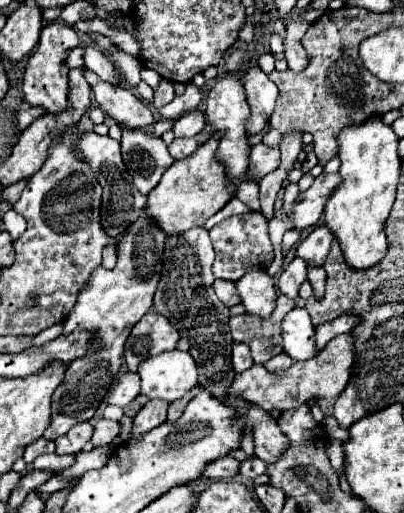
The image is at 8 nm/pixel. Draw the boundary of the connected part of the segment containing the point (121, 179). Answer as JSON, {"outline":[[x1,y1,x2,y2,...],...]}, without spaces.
{"outline":[[84,133,80,135,78,143,76,143,78,151,82,153,82,159,92,167,98,183,102,185,104,193,102,193,102,203,100,203,100,219,102,219,102,229,110,235,110,237,118,237,126,231,126,227,130,227,130,223,134,223,134,219,138,219,142,207,146,205,146,195,142,195,134,183,132,177,128,175,122,155,120,155,120,143,110,139,110,137,102,137,96,133]]}

